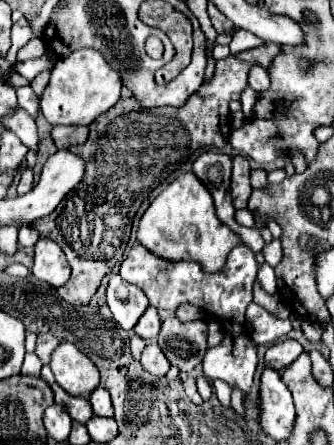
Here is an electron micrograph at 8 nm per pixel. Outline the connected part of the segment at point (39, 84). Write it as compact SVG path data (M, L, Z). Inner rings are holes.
M43 71L35 77L30 83L35 94L40 97L47 86L50 79L51 71Z

